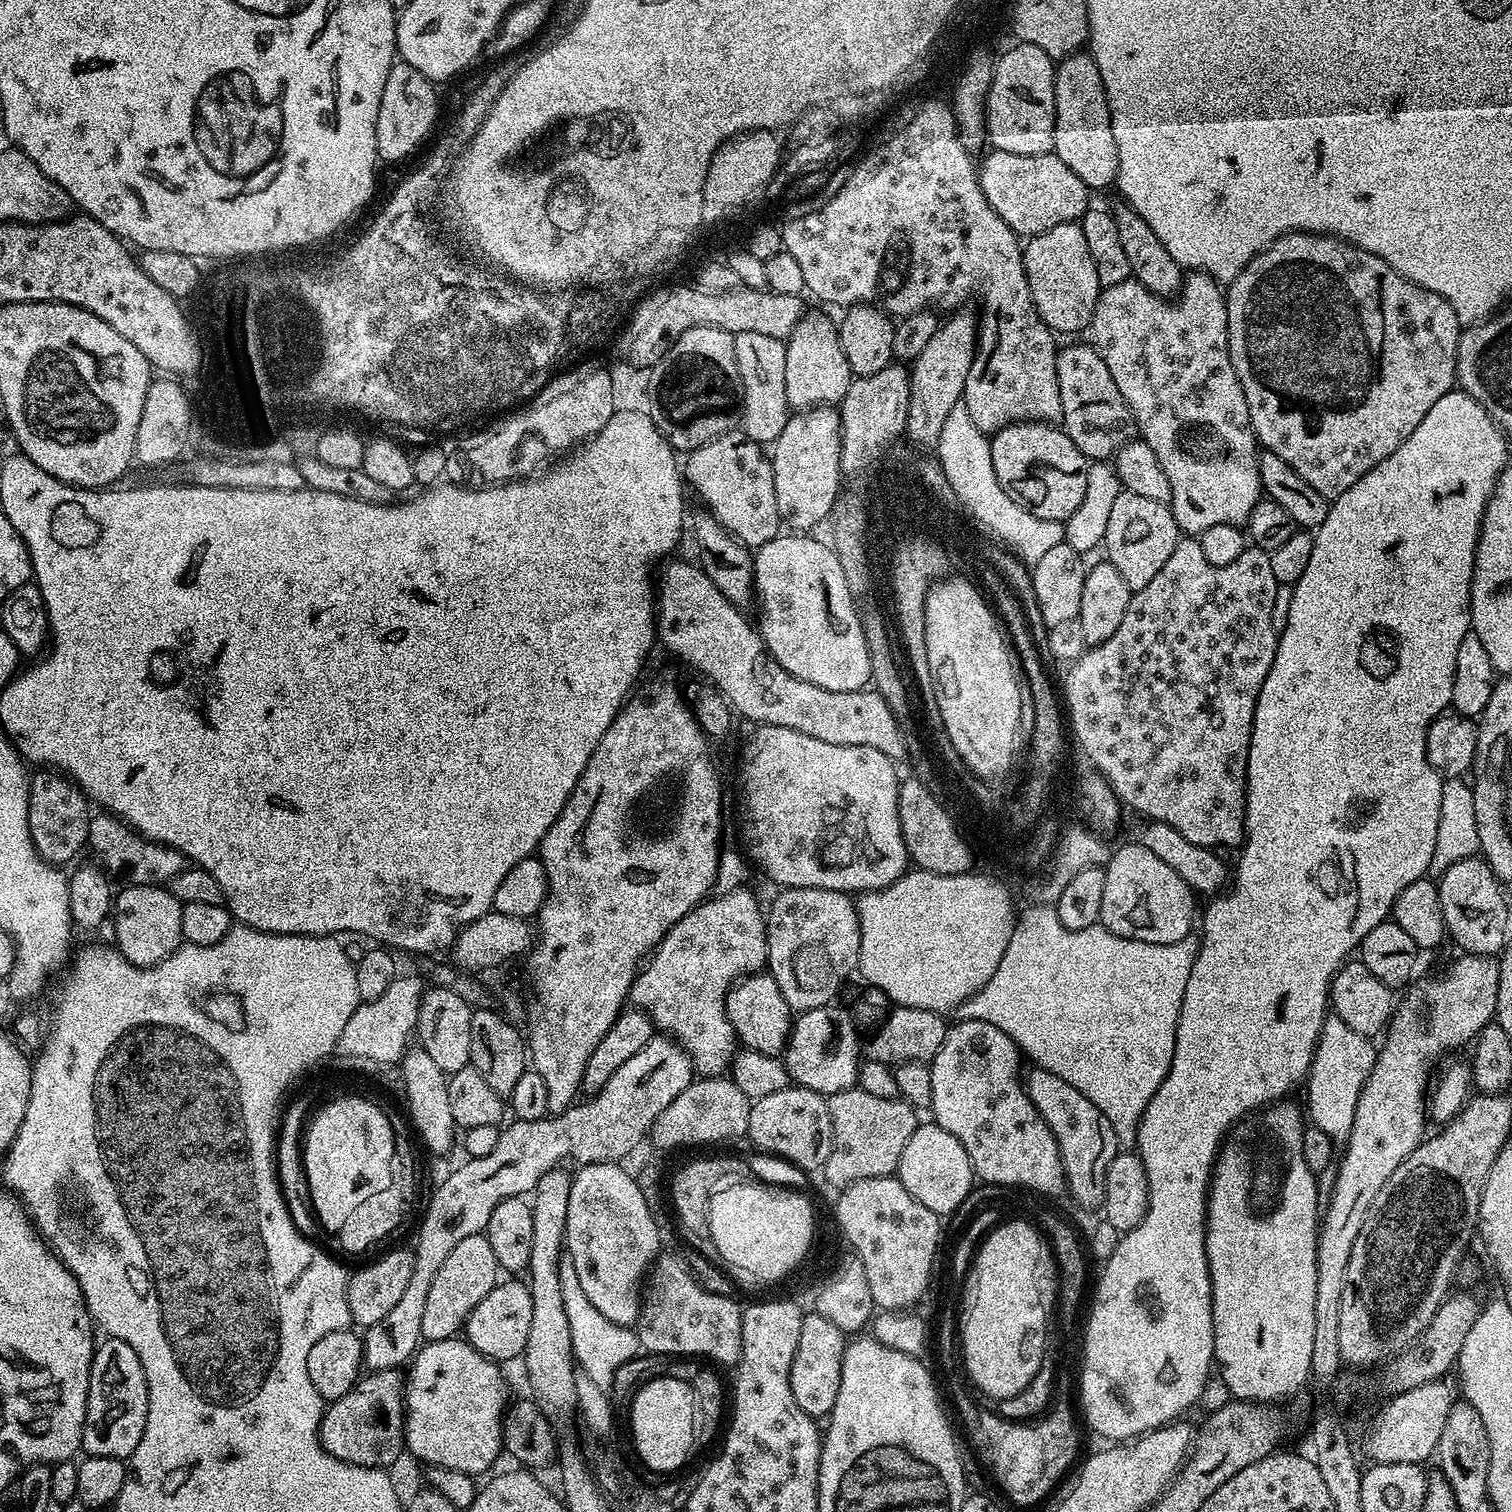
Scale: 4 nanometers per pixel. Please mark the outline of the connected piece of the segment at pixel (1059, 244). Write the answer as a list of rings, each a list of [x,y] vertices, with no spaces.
[[[1073,222],[1054,226],[1042,234],[1031,237],[1023,245],[1024,269],[1026,278],[1030,282],[1030,294],[1034,298],[1034,306],[1046,322],[1046,326],[1052,329],[1053,333],[1080,332],[1089,327],[1094,314],[1094,306],[1101,294],[1100,283],[1098,282],[1098,270],[1094,270],[1094,258],[1090,258],[1090,246],[1086,246],[1086,234],[1082,234],[1079,223]]]

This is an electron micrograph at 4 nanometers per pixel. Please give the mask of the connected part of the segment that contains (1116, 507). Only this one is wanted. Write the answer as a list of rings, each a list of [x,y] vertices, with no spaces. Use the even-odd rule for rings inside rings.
[[[1122,490],[1118,498],[1112,500],[1110,522],[1104,524],[1102,548],[1108,551],[1107,563],[1112,564],[1114,570],[1122,574],[1122,578],[1126,578],[1126,586],[1139,590],[1142,586],[1146,586],[1146,582],[1150,582],[1150,578],[1154,578],[1154,574],[1158,574],[1158,570],[1162,570],[1162,566],[1166,566],[1166,558],[1170,558],[1170,553],[1174,551],[1174,546],[1180,539],[1182,539],[1181,530],[1168,504],[1154,502],[1154,498],[1142,498],[1142,494]]]

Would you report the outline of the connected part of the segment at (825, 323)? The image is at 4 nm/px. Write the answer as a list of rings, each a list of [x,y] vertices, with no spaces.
[[[809,311],[796,324],[784,345],[786,350],[786,398],[789,409],[807,410],[836,406],[853,382],[852,371],[842,354],[840,333],[835,319]]]

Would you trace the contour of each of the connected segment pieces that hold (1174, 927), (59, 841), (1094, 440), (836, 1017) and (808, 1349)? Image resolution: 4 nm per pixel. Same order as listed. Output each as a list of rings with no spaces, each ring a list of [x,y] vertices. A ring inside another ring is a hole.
[[[1133,842],[1133,844],[1122,845],[1120,849],[1117,847],[1115,851],[1113,851],[1111,858],[1108,859],[1107,864],[1103,865],[1102,869],[1105,876],[1105,885],[1102,886],[1102,910],[1100,911],[1099,923],[1103,924],[1105,928],[1108,928],[1114,934],[1118,934],[1127,940],[1150,942],[1151,944],[1173,944],[1182,938],[1186,938],[1193,931],[1194,920],[1192,924],[1192,898],[1194,898],[1194,891],[1174,872],[1174,870],[1170,868],[1170,866],[1166,866],[1166,863],[1162,862],[1162,860],[1158,858],[1153,851],[1148,850],[1146,846],[1139,842]]]
[[[60,774],[53,777],[53,780],[33,779],[29,783],[28,825],[36,851],[43,860],[57,866],[71,865],[77,859],[75,856],[85,851],[94,812],[88,809],[90,801],[84,791],[71,779]]]
[[[1091,343],[1068,344],[1056,353],[1058,390],[1062,402],[1062,427],[1066,435],[1082,450],[1089,461],[1115,457],[1116,449],[1127,444],[1134,436],[1134,421],[1128,403],[1122,398],[1106,362]]]
[[[836,1007],[811,1008],[808,1012],[799,1013],[788,1041],[786,1053],[782,1058],[784,1067],[788,1069],[789,1077],[799,1087],[809,1088],[812,1092],[825,1098],[844,1092],[847,1088],[857,1087],[862,1063],[862,1040],[860,1044],[860,1036],[856,1033],[856,1024],[846,1009]]]
[[[812,1310],[804,1317],[800,1331],[800,1345],[792,1363],[792,1389],[796,1400],[814,1418],[827,1417],[838,1398],[844,1366],[846,1334],[830,1322],[830,1318],[821,1316]]]

